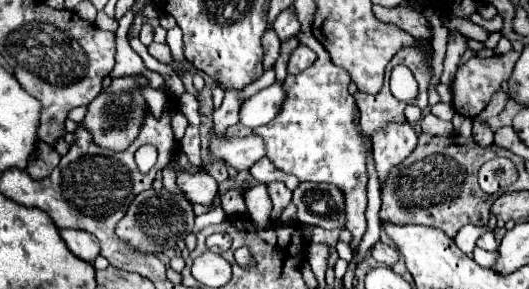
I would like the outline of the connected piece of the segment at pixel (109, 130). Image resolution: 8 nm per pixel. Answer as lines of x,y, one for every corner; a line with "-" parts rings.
140,74
112,78
112,84
108,88
104,88
88,104
86,116
80,122
72,122
72,120
66,122
68,132
78,130
78,126
82,124
92,134
92,140
98,146
114,150
114,152
126,150
134,142
134,138
138,136
138,132
142,128
142,122
144,122
144,116
146,116
146,100
144,100
144,96
140,92
140,88
144,88
144,86
148,86
148,80
144,76
140,76

